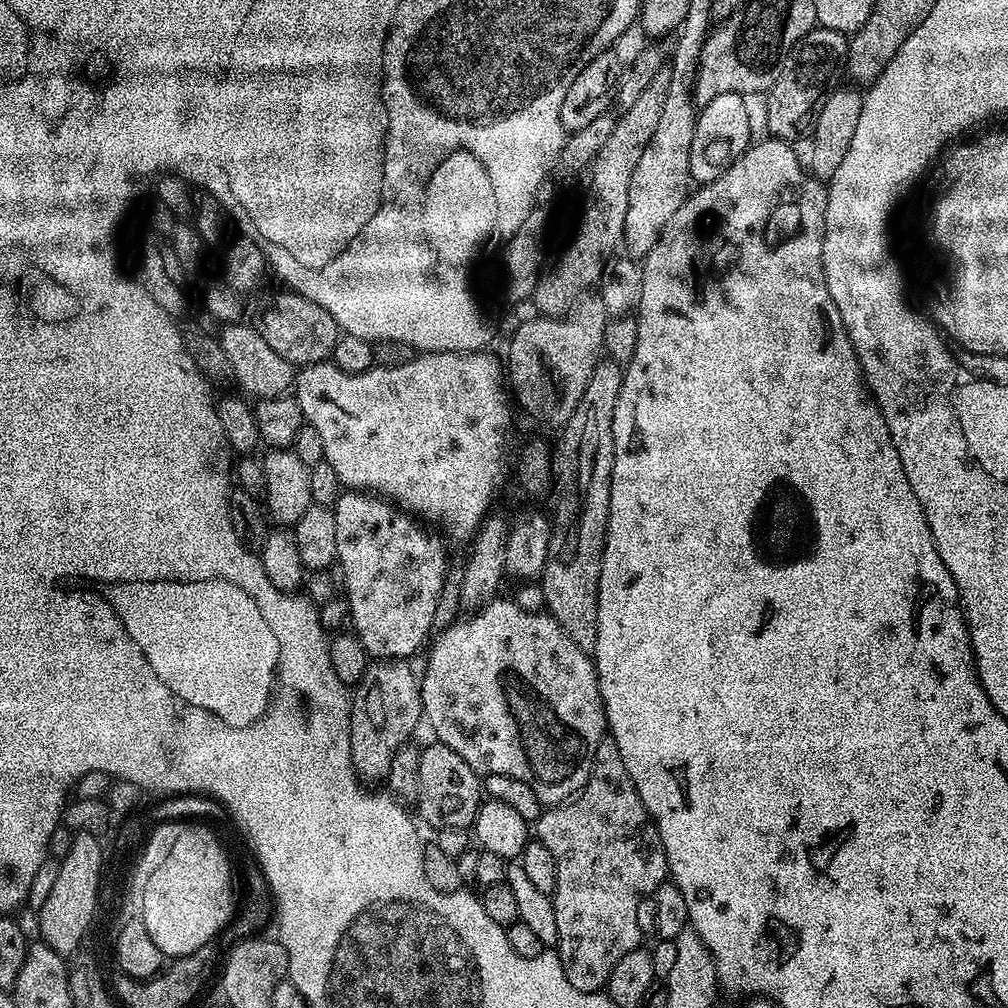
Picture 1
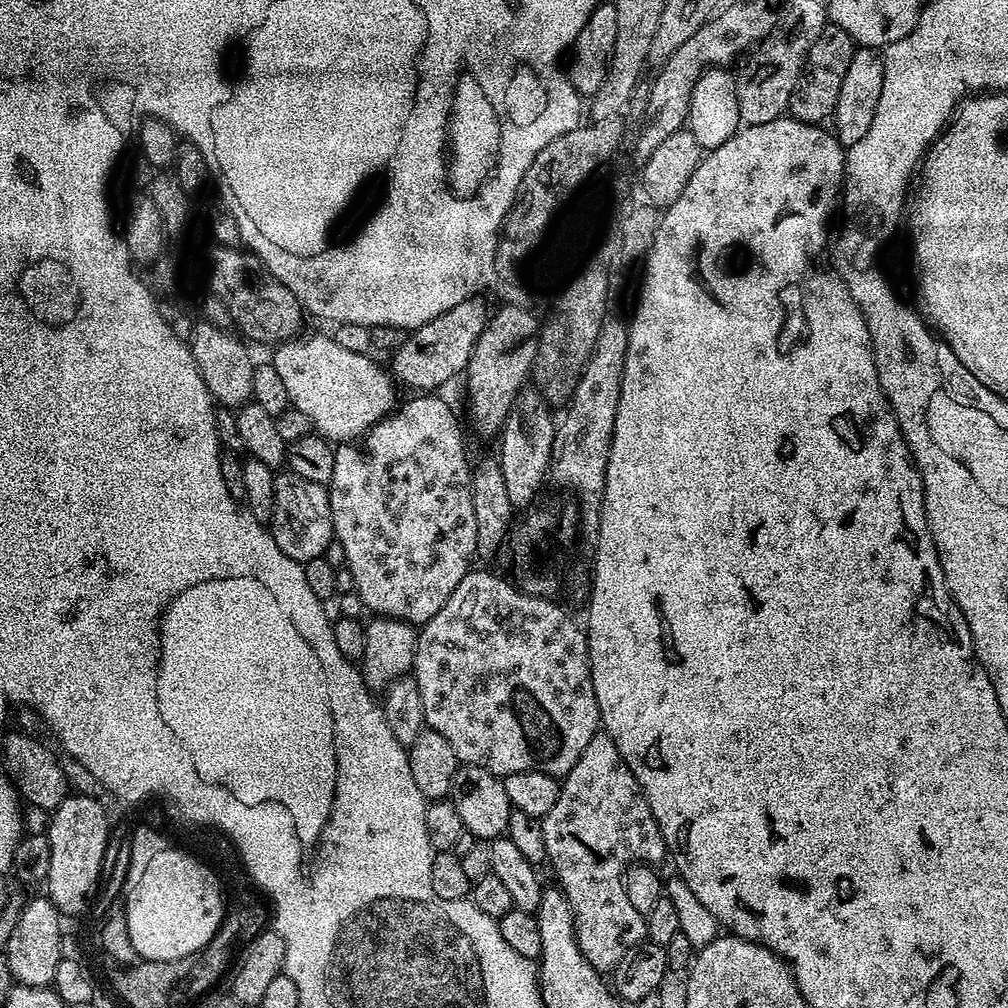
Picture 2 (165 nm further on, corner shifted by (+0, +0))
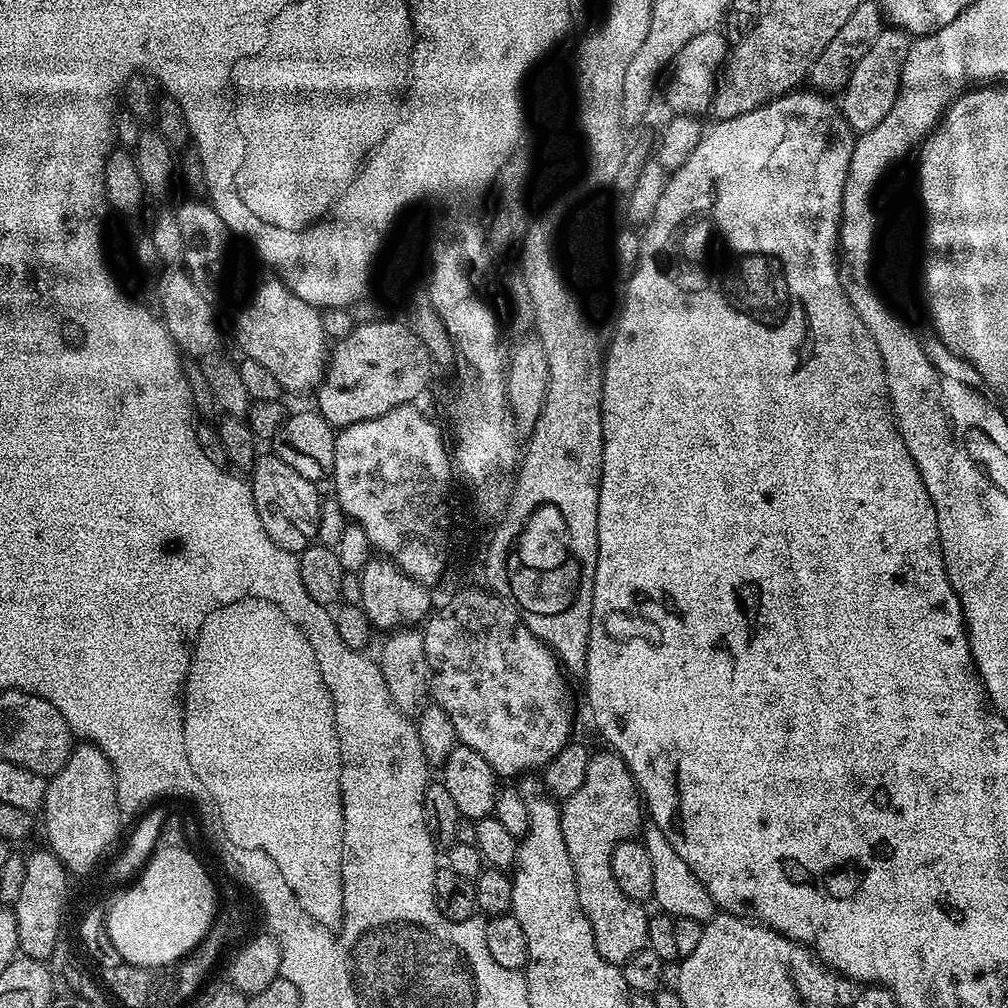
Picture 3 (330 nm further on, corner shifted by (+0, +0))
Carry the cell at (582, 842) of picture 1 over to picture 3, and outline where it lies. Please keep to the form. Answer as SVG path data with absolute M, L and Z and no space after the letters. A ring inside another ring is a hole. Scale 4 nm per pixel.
M611 750L603 751L597 756L589 755L582 786L559 805L560 821L562 838L566 838L566 850L574 866L578 902L594 930L598 954L606 962L623 966L646 947L650 912L641 901L622 894L618 882L614 882L614 870L610 870L610 858L614 846L633 839L641 831L642 793L624 759Z

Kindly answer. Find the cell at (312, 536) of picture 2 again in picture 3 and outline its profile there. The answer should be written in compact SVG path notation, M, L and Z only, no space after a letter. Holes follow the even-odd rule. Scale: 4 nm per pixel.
M274 454L261 455L250 469L250 487L266 534L270 534L272 541L282 546L282 550L300 554L317 539L322 495L316 489L319 487L302 478L294 466L286 466L286 462Z

